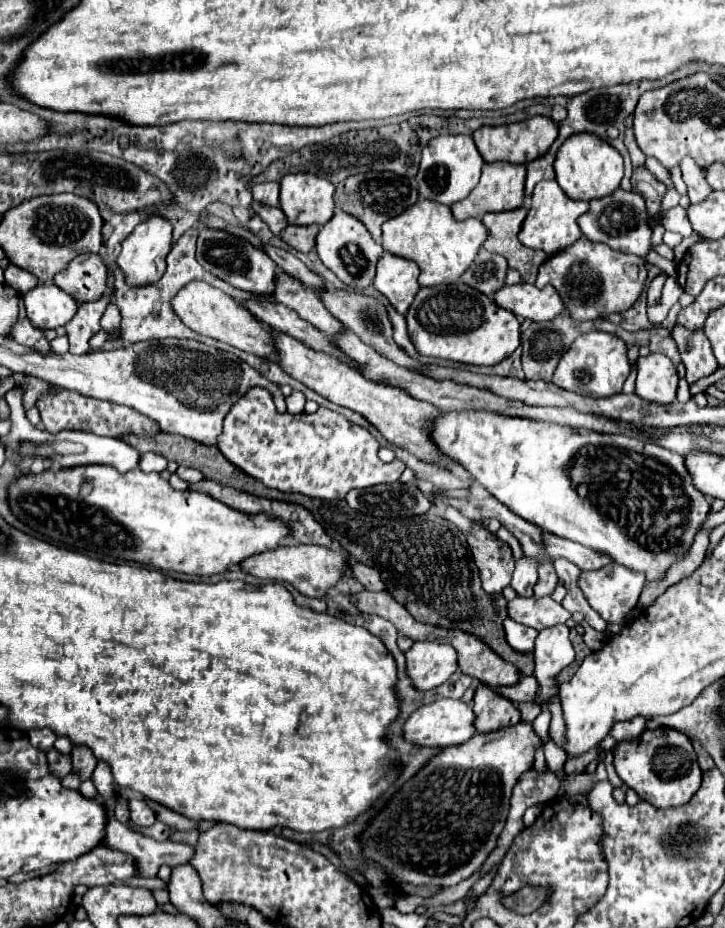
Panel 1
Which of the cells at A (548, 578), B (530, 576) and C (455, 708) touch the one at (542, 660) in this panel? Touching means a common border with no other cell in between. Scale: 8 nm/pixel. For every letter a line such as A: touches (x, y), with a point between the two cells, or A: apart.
A: apart
B: apart
C: apart

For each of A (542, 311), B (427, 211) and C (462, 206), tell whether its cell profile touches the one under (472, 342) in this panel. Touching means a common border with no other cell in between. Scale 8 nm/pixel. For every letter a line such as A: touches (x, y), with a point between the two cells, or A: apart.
A: touches (506, 308)
B: touches (440, 284)
C: apart

